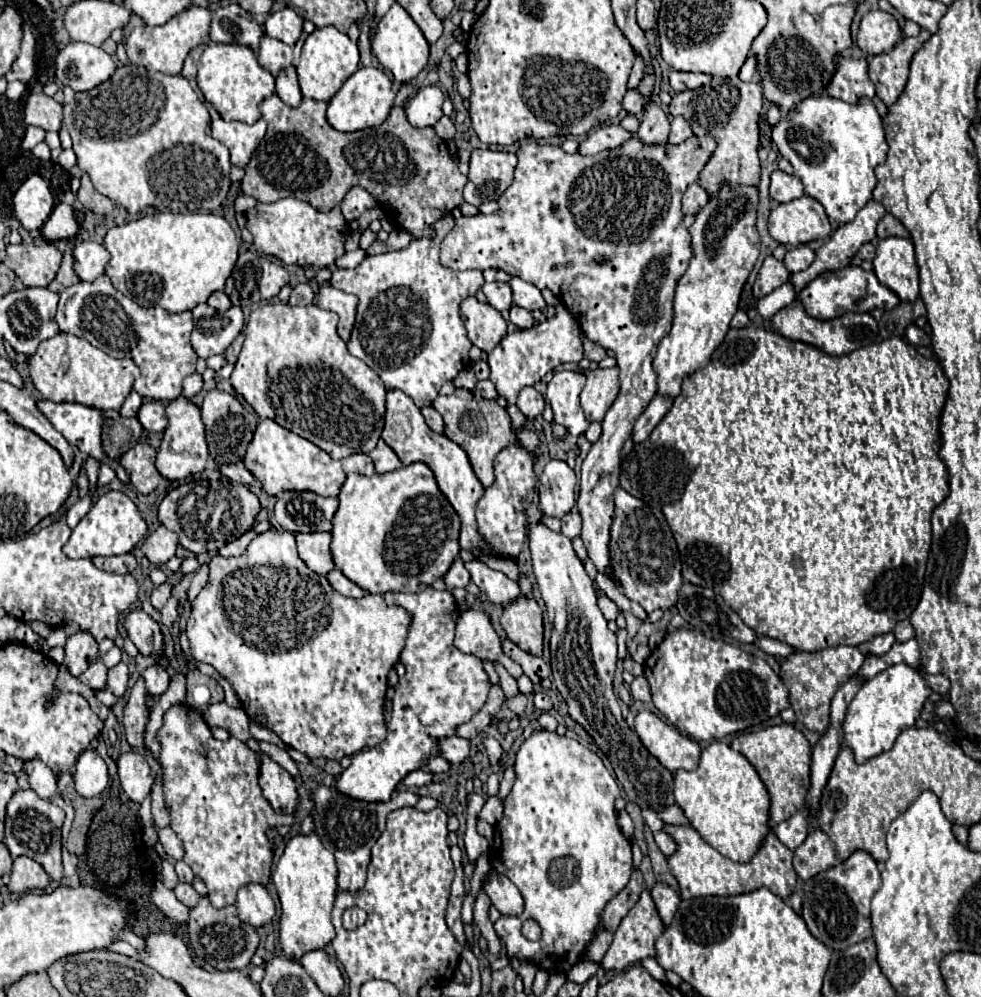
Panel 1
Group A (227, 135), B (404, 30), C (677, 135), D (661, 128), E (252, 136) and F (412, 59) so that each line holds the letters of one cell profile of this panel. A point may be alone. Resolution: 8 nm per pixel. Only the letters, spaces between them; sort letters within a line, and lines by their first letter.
A E
B F
C
D

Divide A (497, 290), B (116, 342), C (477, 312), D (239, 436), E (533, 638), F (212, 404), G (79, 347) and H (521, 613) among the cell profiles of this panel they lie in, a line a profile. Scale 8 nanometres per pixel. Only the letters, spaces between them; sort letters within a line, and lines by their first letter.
A
B
C
D F
E H
G

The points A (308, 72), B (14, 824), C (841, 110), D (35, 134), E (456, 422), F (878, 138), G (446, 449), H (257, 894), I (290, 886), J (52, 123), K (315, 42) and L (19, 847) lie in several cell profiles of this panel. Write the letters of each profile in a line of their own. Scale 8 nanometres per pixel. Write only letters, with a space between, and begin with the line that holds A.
A K
B L
C F
D
E
G
H
I
J

